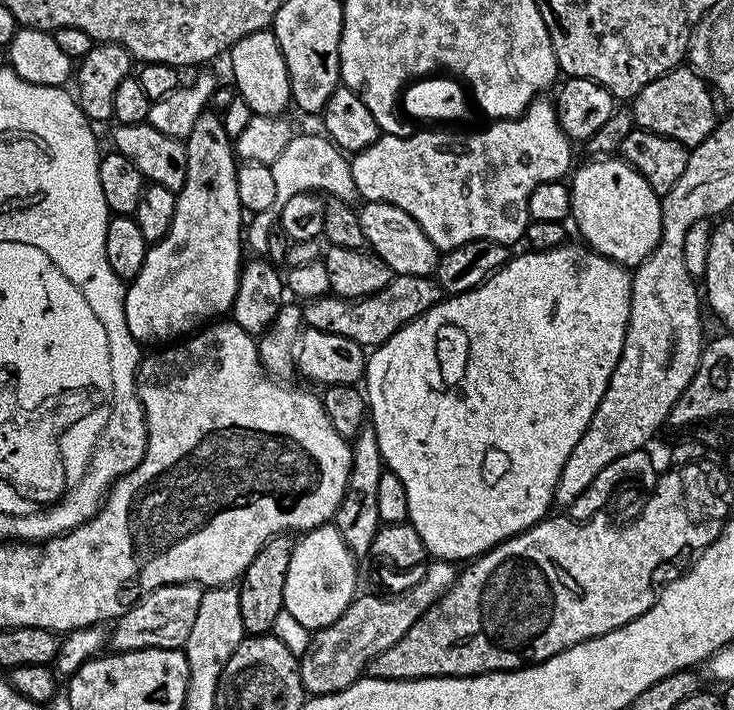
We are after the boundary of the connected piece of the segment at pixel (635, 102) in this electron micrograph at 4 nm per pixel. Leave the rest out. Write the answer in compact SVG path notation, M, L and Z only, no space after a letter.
M691 66L670 69L666 74L654 78L630 101L633 125L647 132L674 138L691 150L715 130L717 97L708 81L704 80Z

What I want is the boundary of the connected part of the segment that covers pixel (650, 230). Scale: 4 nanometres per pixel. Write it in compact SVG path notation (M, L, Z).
M592 158L587 162L570 176L571 219L576 219L576 228L584 235L583 243L592 251L629 270L635 269L660 241L661 197L623 158Z

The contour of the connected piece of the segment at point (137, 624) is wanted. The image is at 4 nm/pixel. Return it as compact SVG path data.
M163 584L141 596L131 608L116 617L110 628L110 644L116 652L133 652L147 648L183 649L186 638L190 638L190 629L198 614L198 605L202 603L204 588L198 584Z

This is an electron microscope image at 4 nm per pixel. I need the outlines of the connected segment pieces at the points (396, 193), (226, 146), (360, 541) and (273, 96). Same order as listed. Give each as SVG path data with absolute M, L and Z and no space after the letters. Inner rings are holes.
M548 98L533 100L527 112L516 119L497 119L489 123L492 124L489 128L473 136L468 130L412 132L407 136L381 135L380 139L366 146L366 150L351 157L356 191L361 197L365 196L365 201L381 200L406 210L406 214L410 214L410 218L422 226L426 238L430 238L441 253L475 240L515 245L515 240L523 241L528 231L530 194L539 184L551 180L563 181L573 167L573 141L568 139L558 122L555 103L551 99L544 99Z
M212 110L204 111L194 122L194 130L186 137L188 161L186 182L176 197L174 222L166 238L155 241L142 262L142 270L127 285L124 293L126 328L141 346L164 346L195 333L201 326L231 313L232 303L240 281L240 216L242 209L238 198L238 167L234 155L234 140L226 134L223 119Z
M370 426L361 427L360 433L351 441L352 473L348 479L348 489L338 506L334 517L334 526L340 532L340 537L357 558L366 557L372 551L372 543L376 532L382 527L378 514L378 478L386 470L384 459L380 457L380 447L376 432Z
M271 30L255 32L242 38L230 50L232 56L232 80L236 83L235 95L241 96L250 106L254 116L279 116L287 113L292 104L290 78L286 70L286 58L278 46L278 38Z

